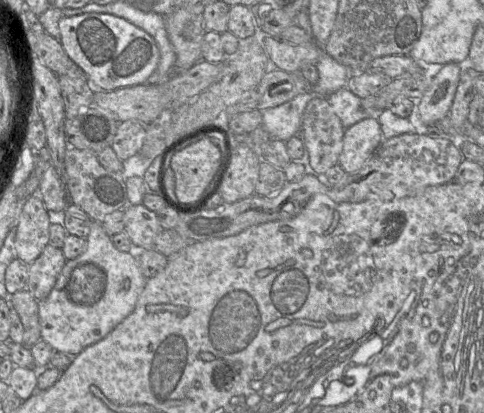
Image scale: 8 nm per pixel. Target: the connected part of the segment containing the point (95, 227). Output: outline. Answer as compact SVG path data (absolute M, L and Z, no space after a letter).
M91 221L85 251L67 260L49 295L39 300L41 340L55 351L77 356L105 338L134 310L147 279L134 252L116 249L101 223Z

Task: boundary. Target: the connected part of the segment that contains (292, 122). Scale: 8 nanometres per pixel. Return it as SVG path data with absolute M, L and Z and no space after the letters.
M310 90L277 107L261 111L261 129L271 138L288 141L299 134L306 105L316 97L321 97L321 95Z

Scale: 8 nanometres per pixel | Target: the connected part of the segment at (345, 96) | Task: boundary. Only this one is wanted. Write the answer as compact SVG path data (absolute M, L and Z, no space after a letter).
M347 87L333 92L326 99L345 129L373 115L371 111L363 108L362 100Z

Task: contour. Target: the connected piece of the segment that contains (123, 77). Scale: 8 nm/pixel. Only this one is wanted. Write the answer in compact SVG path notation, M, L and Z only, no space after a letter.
M85 13L59 21L60 43L96 90L112 91L145 84L155 72L160 53L155 40L131 22L107 13Z

